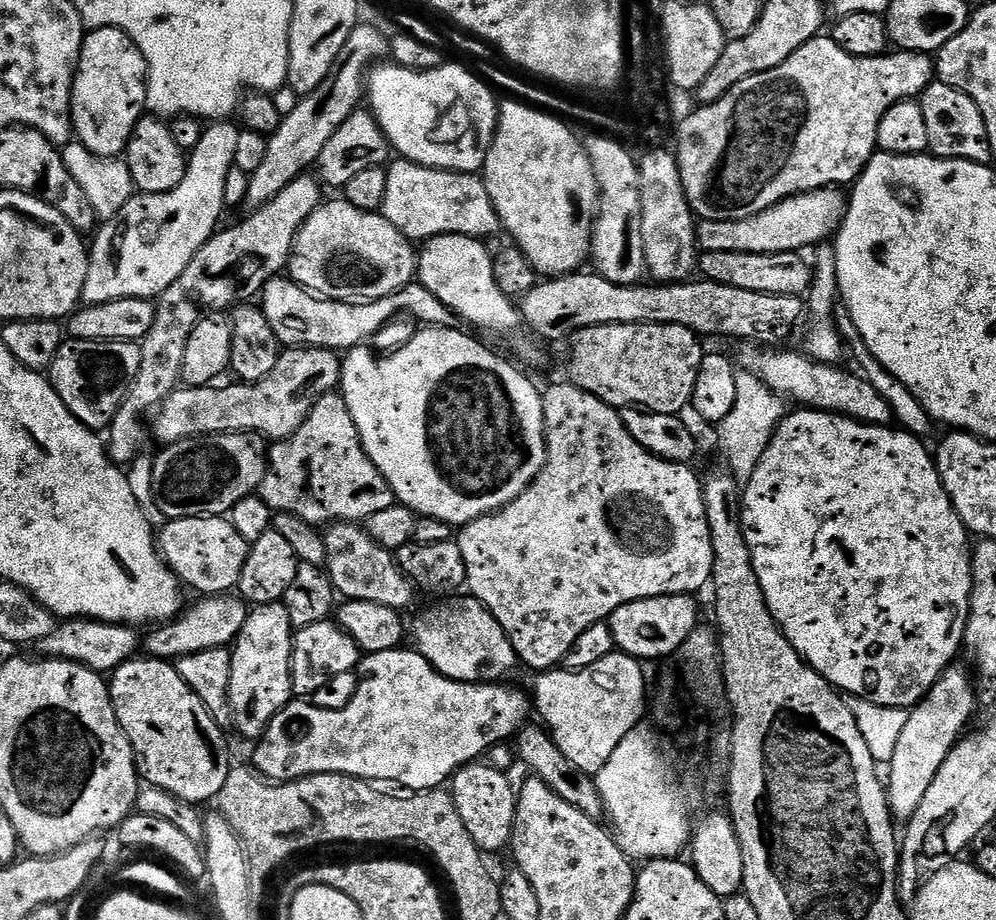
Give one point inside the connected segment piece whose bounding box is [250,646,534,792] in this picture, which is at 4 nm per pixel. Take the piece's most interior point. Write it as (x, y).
(408, 724)

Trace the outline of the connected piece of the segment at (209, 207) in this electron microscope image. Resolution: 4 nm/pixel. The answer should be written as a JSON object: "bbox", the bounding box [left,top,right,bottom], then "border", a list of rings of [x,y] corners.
{"bbox":[82,118,242,305],"border":[[[221,118],[207,125],[196,149],[188,156],[188,169],[182,182],[178,182],[174,190],[134,195],[113,220],[99,225],[96,241],[93,244],[91,241],[88,253],[88,273],[82,297],[85,305],[122,298],[159,298],[178,274],[190,266],[194,254],[198,254],[217,231],[220,215],[226,211],[226,174],[236,167],[234,154],[242,130],[239,123],[232,122]]]}

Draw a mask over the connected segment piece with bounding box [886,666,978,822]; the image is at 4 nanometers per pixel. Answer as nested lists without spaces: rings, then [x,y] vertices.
[[[956,667],[947,668],[938,682],[934,682],[928,695],[909,711],[906,726],[898,737],[898,747],[894,749],[892,763],[887,765],[888,807],[897,821],[906,822],[916,813],[922,794],[926,794],[930,782],[934,782],[934,774],[942,770],[942,762],[946,762],[950,750],[960,743],[966,732],[964,727],[978,709],[976,685],[969,669]]]

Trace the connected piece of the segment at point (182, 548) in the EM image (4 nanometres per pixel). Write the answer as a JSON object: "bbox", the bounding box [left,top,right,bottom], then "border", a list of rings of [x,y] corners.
{"bbox":[158,517,250,596],"border":[[[225,517],[182,518],[169,520],[163,526],[158,532],[158,551],[181,585],[189,584],[200,592],[196,594],[204,596],[228,594],[239,585],[250,545]]]}

